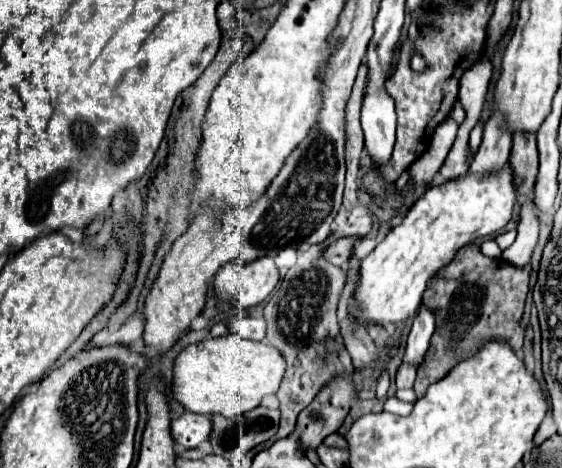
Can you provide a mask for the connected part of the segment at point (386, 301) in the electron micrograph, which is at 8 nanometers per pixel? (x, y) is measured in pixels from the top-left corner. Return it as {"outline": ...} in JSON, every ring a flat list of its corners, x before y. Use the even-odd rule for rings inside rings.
{"outline":[[506,162,502,170,490,172,490,174,476,174,476,172,466,172,464,176,458,176,454,180,442,182,438,186,430,186,408,210,404,220,394,226,386,238,362,260,360,266,360,282,356,286,356,300,360,302,360,316,364,320,380,322,380,324,400,324,406,318,414,316,422,304,422,294,428,286,428,280,444,268,454,254,470,244,472,240,490,236,498,230,502,230,514,212,516,206,516,192,518,188,518,178,510,164]]}

